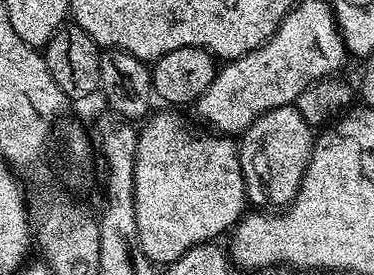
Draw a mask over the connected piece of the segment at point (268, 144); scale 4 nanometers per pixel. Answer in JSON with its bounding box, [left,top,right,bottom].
[238,105,315,211]

